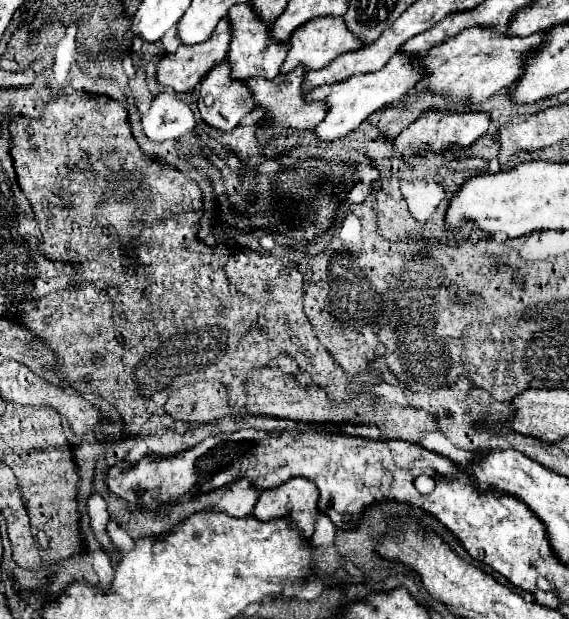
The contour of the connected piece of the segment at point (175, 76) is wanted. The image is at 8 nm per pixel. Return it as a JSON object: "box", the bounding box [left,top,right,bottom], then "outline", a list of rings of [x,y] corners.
{"box":[157,16,231,94],"outline":[[[225,16],[225,20],[221,20],[221,24],[217,24],[217,32],[213,32],[213,36],[209,40],[205,40],[205,44],[193,44],[193,46],[185,46],[181,44],[177,48],[177,52],[173,54],[165,54],[159,64],[157,64],[157,80],[169,88],[173,88],[175,92],[183,94],[183,92],[191,92],[215,64],[219,64],[227,52],[229,52],[229,44],[231,44],[231,22]]]}

